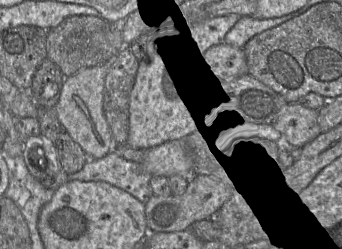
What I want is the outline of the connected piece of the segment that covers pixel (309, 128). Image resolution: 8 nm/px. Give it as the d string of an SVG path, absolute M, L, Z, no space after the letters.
M286 102L274 115L275 129L283 139L297 148L303 147L321 133L318 110L300 102Z

